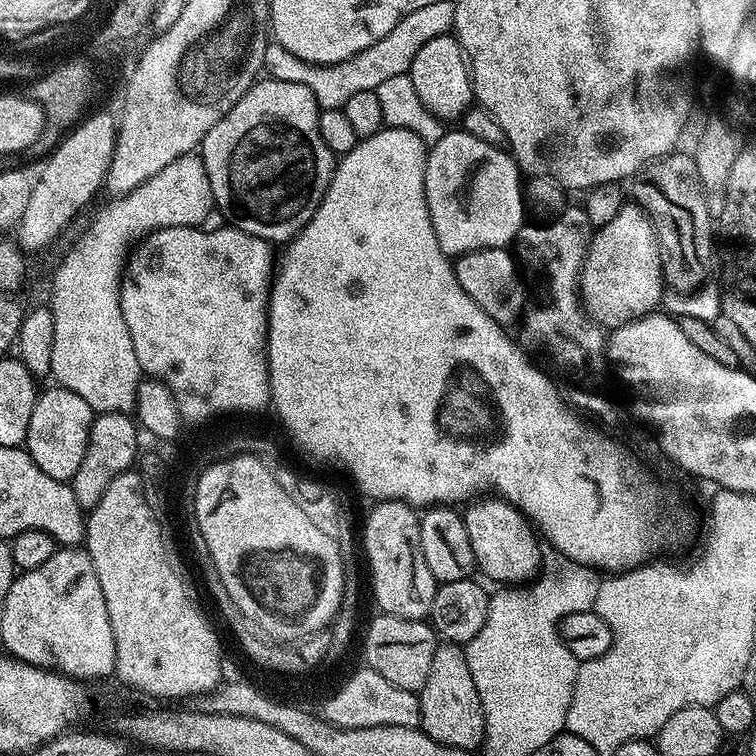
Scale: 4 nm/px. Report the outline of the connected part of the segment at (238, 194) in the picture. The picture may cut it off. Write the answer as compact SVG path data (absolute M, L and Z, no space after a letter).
M263 78L229 112L225 111L216 125L204 135L198 145L198 155L204 161L212 198L217 209L224 208L231 227L254 234L269 242L291 241L310 222L324 200L326 190L336 172L337 157L322 142L318 130L321 107L314 94L298 82L282 82Z

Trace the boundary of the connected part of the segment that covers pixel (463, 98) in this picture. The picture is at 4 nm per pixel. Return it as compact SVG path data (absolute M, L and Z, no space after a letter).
M455 35L430 38L430 42L426 42L422 50L418 50L410 75L414 90L418 90L418 98L422 98L422 106L426 106L426 110L441 122L459 121L464 113L473 107L474 93L470 69L464 50Z

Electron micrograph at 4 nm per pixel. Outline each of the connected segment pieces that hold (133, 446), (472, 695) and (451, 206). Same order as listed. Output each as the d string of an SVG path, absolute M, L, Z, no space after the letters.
M100 412L93 419L90 438L86 446L86 454L82 458L82 466L72 475L71 486L78 506L83 510L91 510L102 502L102 494L123 472L129 471L137 463L138 457L138 424L126 412Z
M453 642L437 643L434 658L430 661L430 672L426 682L420 687L420 728L432 740L440 744L451 744L454 748L475 749L481 743L478 732L484 732L484 716L478 716L480 695L478 686L474 686L474 674L470 674L470 666L464 657L464 648Z
M457 130L457 132L445 131L442 139L427 149L424 161L424 197L428 203L430 222L434 226L438 246L443 250L445 256L459 258L465 256L467 252L477 252L483 248L508 248L511 245L511 240L515 241L519 237L521 228L525 227L526 224L526 220L524 220L524 216L526 217L526 201L522 191L522 180L520 184L520 175L522 175L521 169L504 148L495 148L490 142L482 142L482 138L474 138L474 134L463 130Z

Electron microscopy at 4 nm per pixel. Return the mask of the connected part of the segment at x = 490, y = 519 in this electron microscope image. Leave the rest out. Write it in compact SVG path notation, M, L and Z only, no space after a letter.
M503 498L484 499L469 503L462 512L479 571L496 580L524 580L534 575L540 564L540 548L536 545L538 536L533 525L515 504Z

